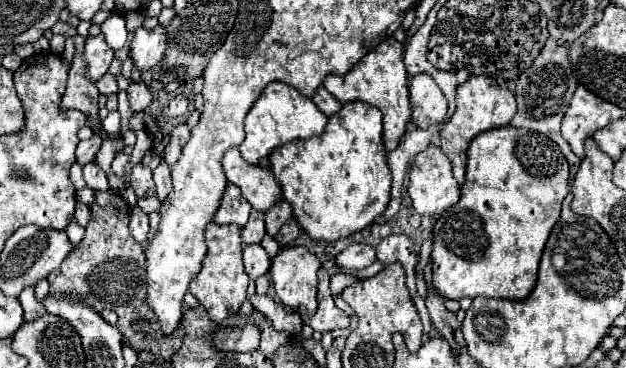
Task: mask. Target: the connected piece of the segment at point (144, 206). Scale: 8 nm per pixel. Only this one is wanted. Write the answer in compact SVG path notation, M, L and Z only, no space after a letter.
M156 196L139 198L137 205L147 214L150 214L160 209L160 201Z

